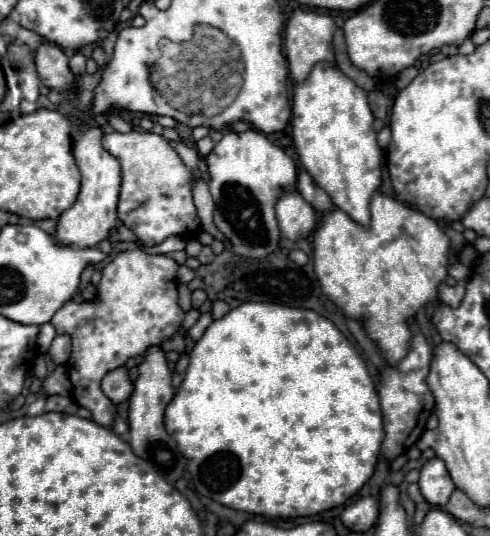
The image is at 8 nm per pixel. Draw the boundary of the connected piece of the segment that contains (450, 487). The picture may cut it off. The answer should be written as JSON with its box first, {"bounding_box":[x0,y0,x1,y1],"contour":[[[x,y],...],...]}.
{"bounding_box":[419,457,455,507],"contour":[[[439,457],[429,459],[421,467],[421,477],[419,477],[419,489],[421,495],[437,507],[443,507],[449,501],[449,495],[455,491],[455,483],[447,473],[445,463]]]}

